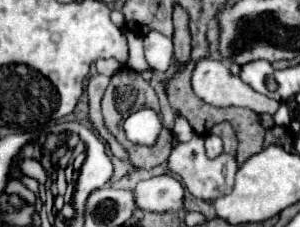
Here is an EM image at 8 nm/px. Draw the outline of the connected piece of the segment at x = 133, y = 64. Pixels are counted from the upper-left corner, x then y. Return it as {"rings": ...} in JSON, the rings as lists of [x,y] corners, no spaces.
{"rings":[[[126,31],[125,35],[129,46],[127,66],[137,72],[152,71],[152,68],[145,59],[143,37],[135,35],[132,31]]]}

